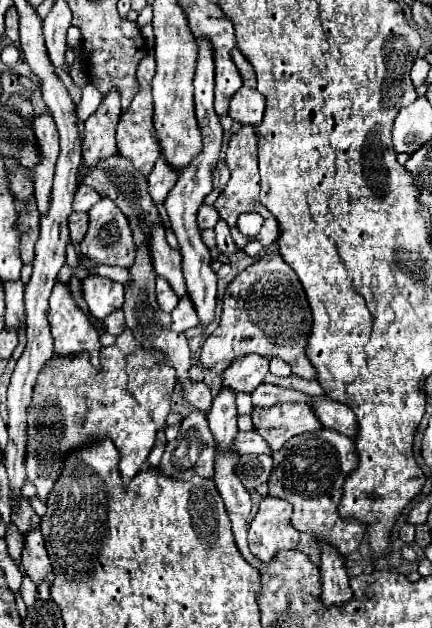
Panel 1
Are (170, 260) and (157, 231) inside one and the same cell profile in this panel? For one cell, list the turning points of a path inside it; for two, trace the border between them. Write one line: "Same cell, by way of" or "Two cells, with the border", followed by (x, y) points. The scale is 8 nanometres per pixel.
Same cell, by way of (159, 246)

